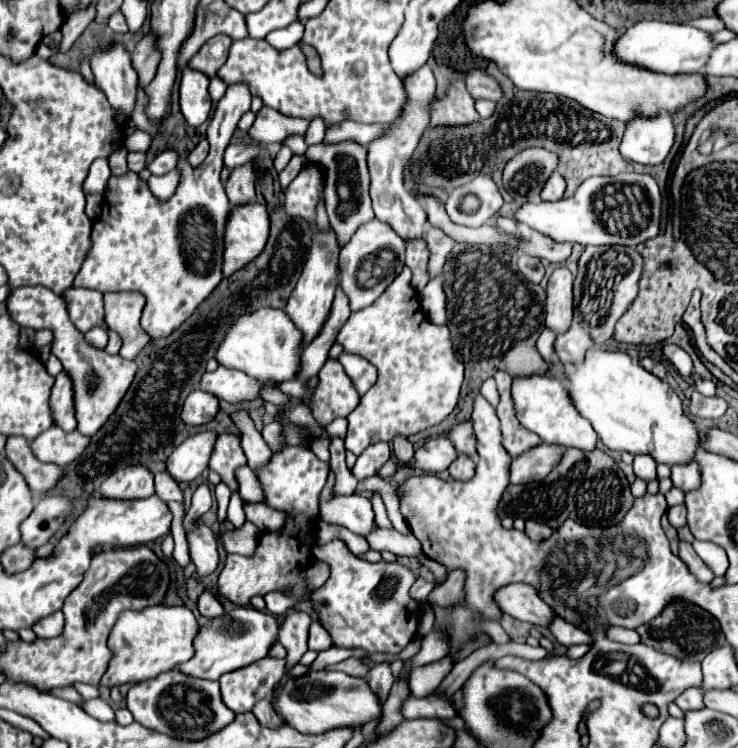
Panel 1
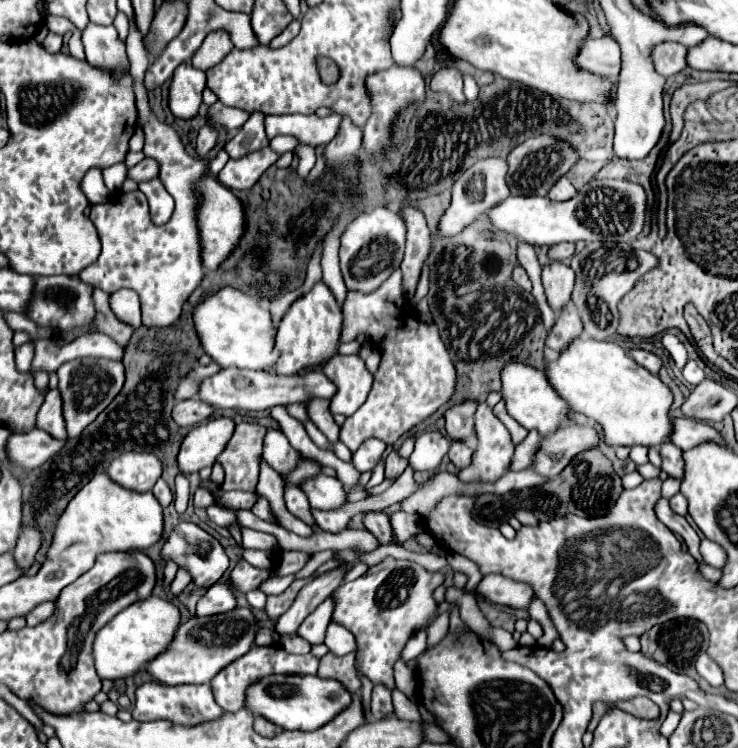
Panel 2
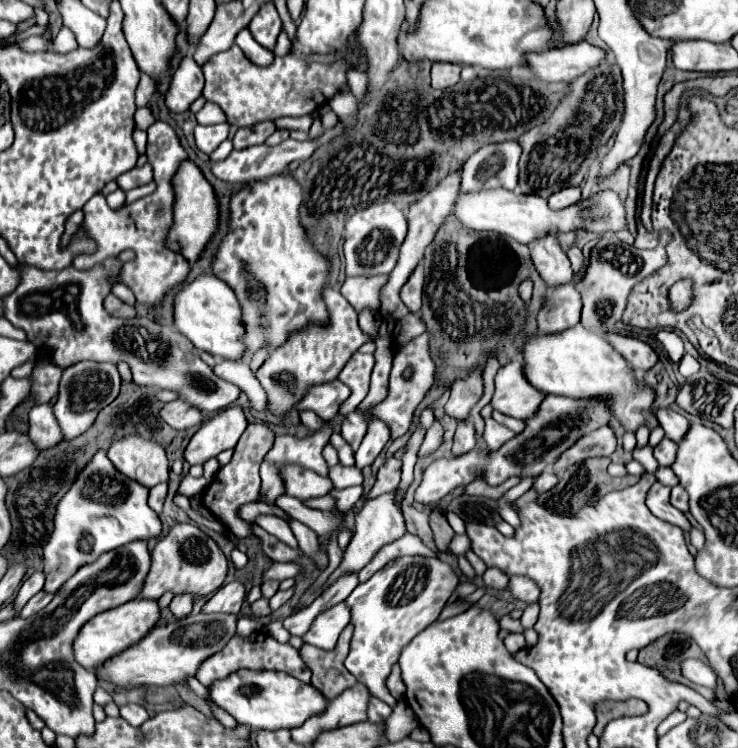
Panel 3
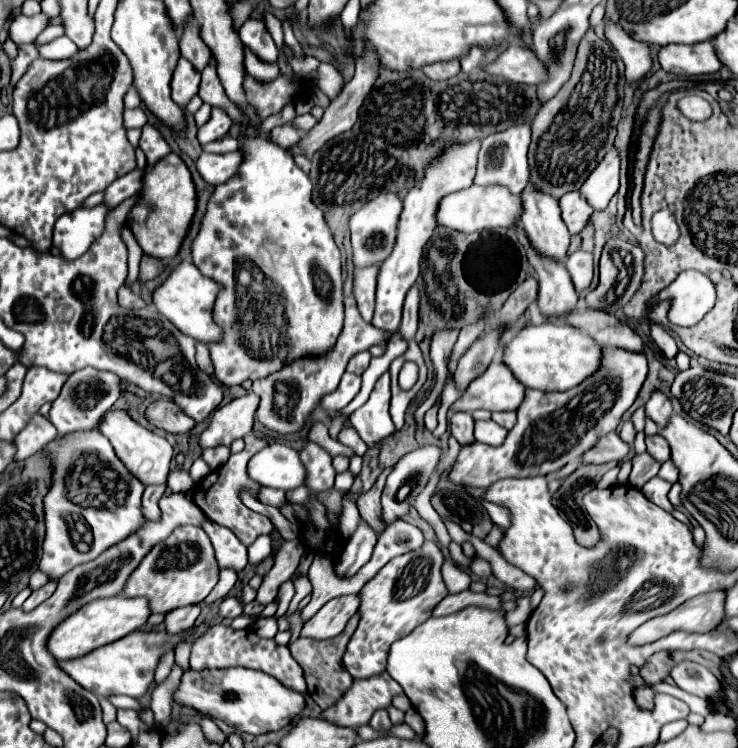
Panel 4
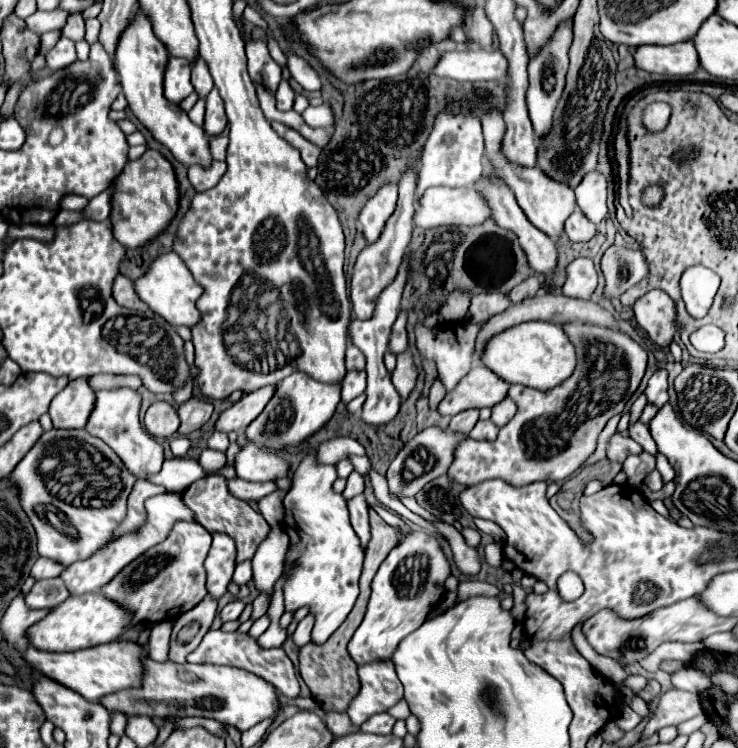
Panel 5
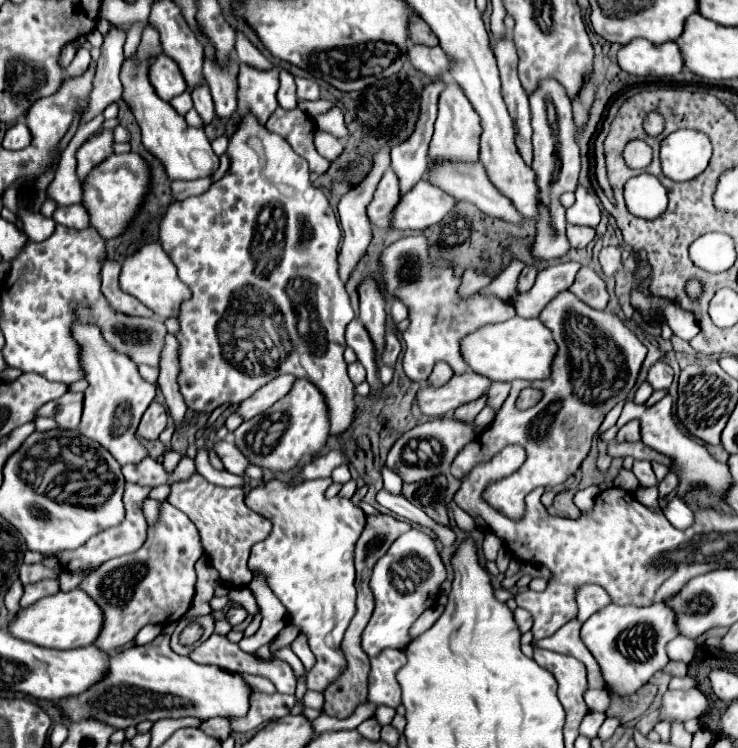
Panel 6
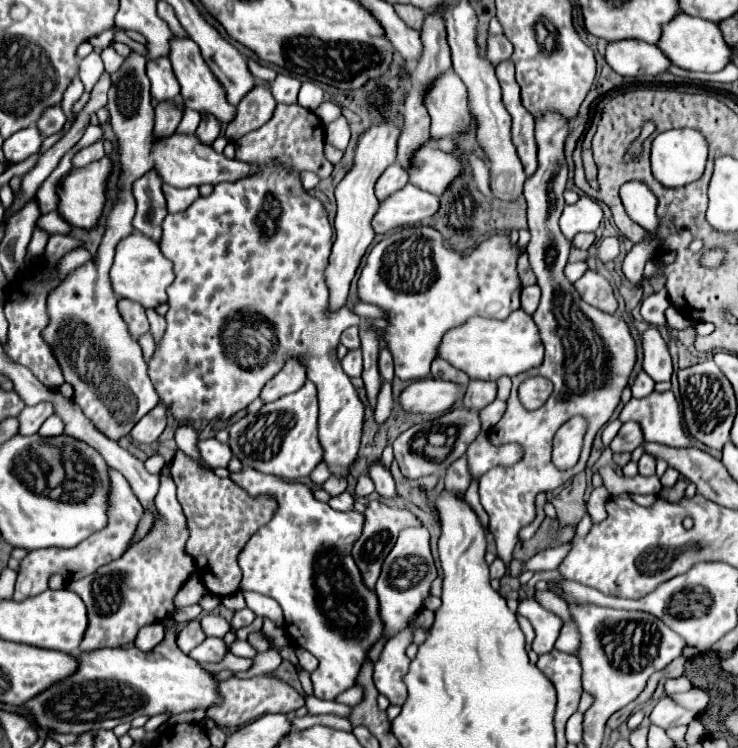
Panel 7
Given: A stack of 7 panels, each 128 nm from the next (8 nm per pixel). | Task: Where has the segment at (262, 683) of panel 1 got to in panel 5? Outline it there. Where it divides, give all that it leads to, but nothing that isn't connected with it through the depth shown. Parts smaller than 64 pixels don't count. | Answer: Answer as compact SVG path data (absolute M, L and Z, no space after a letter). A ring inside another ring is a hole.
M210 630L204 636L204 640L200 642L200 646L194 652L188 654L188 662L192 662L192 664L220 664L220 666L242 668L242 670L248 670L248 672L264 678L278 692L282 692L288 698L296 698L300 694L300 684L298 684L298 678L296 678L296 670L294 670L290 658L286 656L286 652L282 648L264 650L248 634L240 634L240 632L226 634L222 630Z

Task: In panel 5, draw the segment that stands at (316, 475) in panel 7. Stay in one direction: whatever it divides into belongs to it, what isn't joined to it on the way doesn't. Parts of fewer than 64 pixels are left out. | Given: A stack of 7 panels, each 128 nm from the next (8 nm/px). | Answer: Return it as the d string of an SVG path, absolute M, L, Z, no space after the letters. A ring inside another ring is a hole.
M334 438L334 440L320 444L320 448L316 452L316 462L336 466L340 460L346 460L354 454L364 456L364 446L356 444L356 440L352 440L352 438ZM276 490L276 492L268 494L268 496L264 496L262 500L258 500L258 510L266 518L270 528L280 528L282 526L284 516L282 501L285 494L285 491Z

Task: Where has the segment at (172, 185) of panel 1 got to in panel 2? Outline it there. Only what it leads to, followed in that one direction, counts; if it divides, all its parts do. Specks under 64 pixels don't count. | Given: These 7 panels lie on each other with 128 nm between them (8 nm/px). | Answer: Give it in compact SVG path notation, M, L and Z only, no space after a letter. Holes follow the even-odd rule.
M158 178L140 182L138 188L140 188L146 196L150 196L150 212L154 212L154 218L164 218L164 216L166 216L166 220L168 220L168 218L172 216L174 200L172 200L172 196L166 192L166 188L160 184Z

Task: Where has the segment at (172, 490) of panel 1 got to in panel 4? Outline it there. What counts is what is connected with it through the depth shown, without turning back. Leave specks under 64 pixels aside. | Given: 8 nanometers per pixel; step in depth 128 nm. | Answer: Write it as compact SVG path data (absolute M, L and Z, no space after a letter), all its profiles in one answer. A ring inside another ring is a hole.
M164 484L146 486L146 490L142 494L142 514L146 520L158 520L160 518L158 500L160 500L160 496L164 496L164 492L166 492Z

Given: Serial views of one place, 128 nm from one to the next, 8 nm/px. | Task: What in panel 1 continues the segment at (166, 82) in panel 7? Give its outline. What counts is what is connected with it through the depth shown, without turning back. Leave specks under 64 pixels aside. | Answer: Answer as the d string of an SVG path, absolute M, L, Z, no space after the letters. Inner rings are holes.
M182 68L180 74L180 112L188 126L200 126L208 120L212 100L208 96L210 78L192 68Z

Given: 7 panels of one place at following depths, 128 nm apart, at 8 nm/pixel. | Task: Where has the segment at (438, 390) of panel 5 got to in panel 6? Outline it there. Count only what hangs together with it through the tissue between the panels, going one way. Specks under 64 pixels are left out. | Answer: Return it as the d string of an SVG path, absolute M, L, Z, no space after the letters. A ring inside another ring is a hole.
M438 362L438 364L434 366L430 378L428 378L428 384L432 384L432 386L440 386L440 384L446 384L452 376L454 376L452 368L450 368L446 362Z

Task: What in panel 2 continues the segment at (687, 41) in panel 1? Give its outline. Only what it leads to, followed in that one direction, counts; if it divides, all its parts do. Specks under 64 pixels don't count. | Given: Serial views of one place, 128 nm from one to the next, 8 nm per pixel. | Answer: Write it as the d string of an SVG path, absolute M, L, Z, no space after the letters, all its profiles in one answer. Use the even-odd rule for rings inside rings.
M596 38L596 40L584 40L578 54L574 56L574 64L580 70L614 78L620 72L620 46L610 38ZM664 42L664 44L658 44L654 50L652 50L652 58L654 58L654 64L656 64L656 70L662 74L662 76L674 76L678 72L682 72L688 64L684 62L684 54L688 52L688 48L684 48L682 44L672 44L672 42Z

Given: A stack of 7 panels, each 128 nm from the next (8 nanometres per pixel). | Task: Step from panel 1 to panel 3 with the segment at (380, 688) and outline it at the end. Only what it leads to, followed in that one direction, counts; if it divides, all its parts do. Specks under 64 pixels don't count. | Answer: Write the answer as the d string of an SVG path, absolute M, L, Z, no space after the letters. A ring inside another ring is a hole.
M372 698L370 706L368 706L368 720L374 724L382 724L390 716L390 712L392 712L392 708L388 704L384 704L378 698Z

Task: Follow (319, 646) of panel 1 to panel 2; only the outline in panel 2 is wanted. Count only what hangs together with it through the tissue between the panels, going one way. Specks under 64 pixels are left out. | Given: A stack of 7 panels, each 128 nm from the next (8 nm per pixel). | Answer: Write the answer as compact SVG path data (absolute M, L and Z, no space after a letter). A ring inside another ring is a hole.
M328 596L312 614L306 616L306 620L298 626L298 634L308 640L310 644L322 644L324 642L324 626L328 626L328 620L332 618L334 610L334 598Z

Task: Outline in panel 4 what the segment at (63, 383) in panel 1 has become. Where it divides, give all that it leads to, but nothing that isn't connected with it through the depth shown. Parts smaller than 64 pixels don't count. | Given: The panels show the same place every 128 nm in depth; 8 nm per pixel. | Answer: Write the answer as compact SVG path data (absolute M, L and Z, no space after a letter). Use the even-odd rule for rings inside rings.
M36 414L28 426L14 438L14 446L16 446L16 454L14 454L14 460L20 462L20 460L26 460L30 458L32 454L36 454L40 448L44 448L44 444L48 444L48 440L54 440L56 438L56 428L54 424Z

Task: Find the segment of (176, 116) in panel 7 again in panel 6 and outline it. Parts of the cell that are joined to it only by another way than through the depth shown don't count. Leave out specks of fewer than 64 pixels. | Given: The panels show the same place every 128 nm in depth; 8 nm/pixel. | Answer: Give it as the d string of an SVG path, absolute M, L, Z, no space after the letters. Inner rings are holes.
M182 92L180 96L176 96L176 98L170 100L170 106L172 106L180 116L184 116L184 114L192 108L192 98L190 98L188 92Z

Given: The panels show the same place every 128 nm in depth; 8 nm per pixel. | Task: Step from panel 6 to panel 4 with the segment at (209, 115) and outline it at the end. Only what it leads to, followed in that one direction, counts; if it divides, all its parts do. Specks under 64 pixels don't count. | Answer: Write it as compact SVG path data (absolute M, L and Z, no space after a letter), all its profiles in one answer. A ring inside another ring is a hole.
M192 16L184 24L180 36L182 36L180 38L180 52L182 52L182 56L188 58L198 72L202 72L208 66L208 62L210 62L210 52L208 52L208 46L198 38L200 32L198 32L196 22L194 22Z

